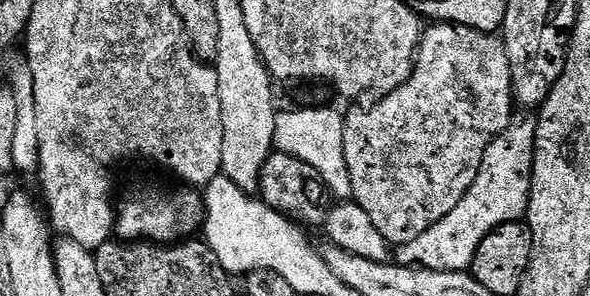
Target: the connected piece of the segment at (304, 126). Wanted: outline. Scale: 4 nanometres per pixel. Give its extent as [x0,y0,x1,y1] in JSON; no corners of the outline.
[273,106,352,199]

